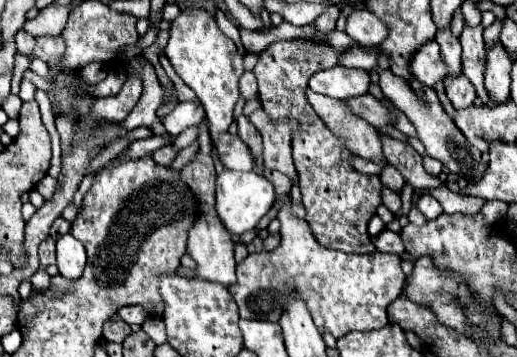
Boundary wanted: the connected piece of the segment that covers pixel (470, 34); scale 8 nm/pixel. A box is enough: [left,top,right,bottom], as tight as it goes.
[459,25,491,105]

